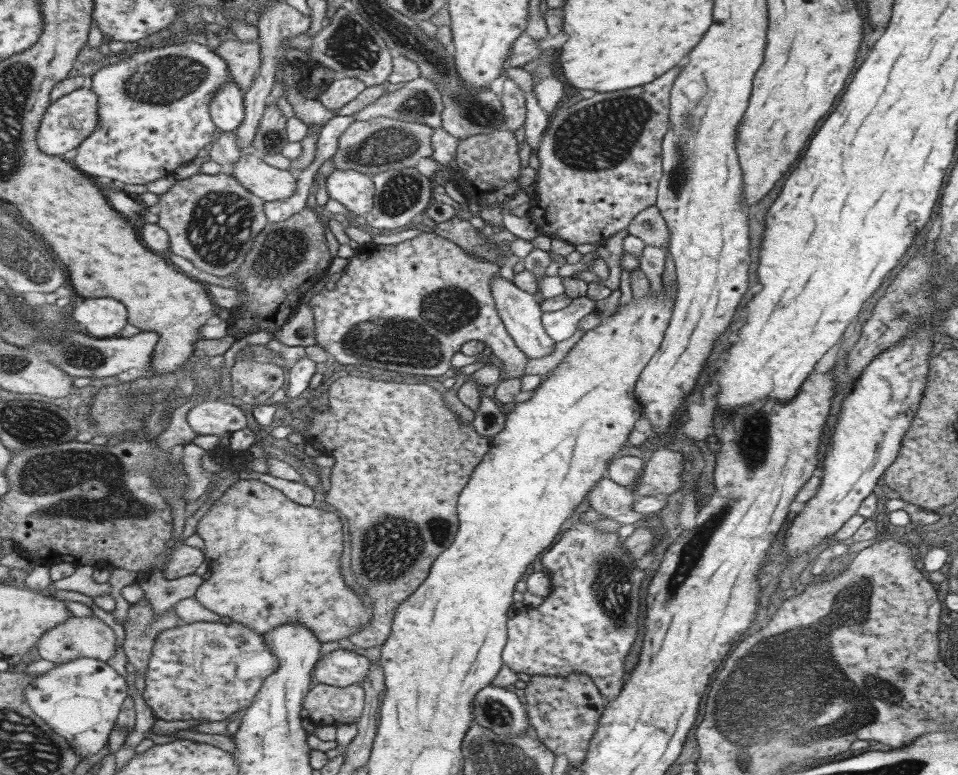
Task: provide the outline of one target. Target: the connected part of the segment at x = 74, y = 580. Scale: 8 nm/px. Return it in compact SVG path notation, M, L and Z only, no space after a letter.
M76 566L72 575L53 582L55 590L73 591L90 598L99 595L109 595L111 586L107 583L96 583L92 580L91 574L94 571L90 566Z

